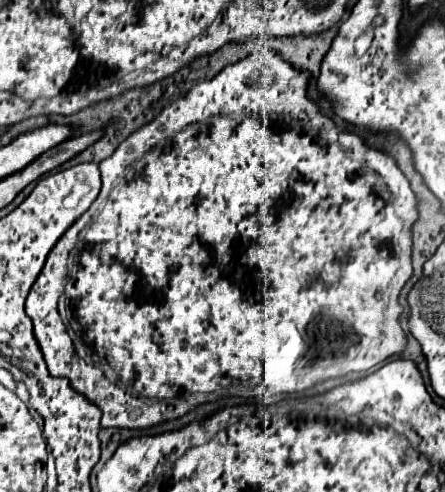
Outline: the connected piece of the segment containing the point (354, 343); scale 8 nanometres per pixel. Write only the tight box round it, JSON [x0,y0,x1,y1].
[25,49,417,429]

